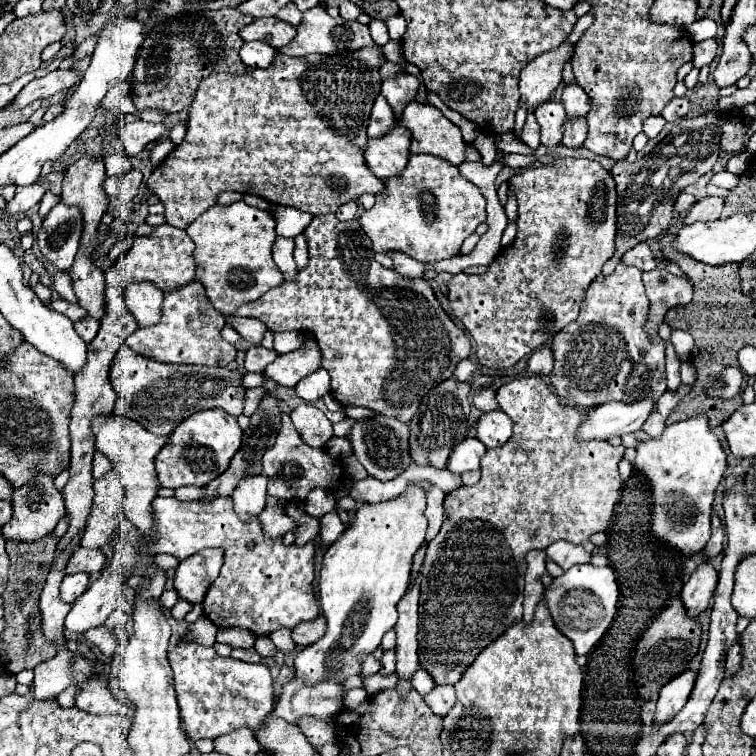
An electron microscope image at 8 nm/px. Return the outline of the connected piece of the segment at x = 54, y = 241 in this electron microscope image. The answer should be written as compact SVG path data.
M55 204L37 234L37 246L41 254L53 262L59 270L69 270L73 266L79 238L81 238L81 210Z

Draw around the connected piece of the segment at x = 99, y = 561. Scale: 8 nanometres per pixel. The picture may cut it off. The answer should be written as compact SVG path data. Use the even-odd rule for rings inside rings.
M79 546L67 562L67 574L77 574L77 572L97 574L103 568L103 564L105 564L105 554L101 550Z

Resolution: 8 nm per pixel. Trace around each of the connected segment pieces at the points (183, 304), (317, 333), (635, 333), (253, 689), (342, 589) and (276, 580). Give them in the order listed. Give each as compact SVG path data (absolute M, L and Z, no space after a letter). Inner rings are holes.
M193 280L191 284L165 294L161 322L151 328L137 328L137 332L133 332L127 338L127 344L137 354L165 364L227 366L231 360L235 360L237 350L235 346L221 338L223 326L225 326L223 314L209 304L203 284L199 280Z
M335 214L315 216L307 226L305 236L309 262L303 270L297 270L297 278L283 280L261 298L237 308L231 316L257 318L273 332L311 332L321 352L321 368L331 376L331 394L339 404L363 406L377 414L409 422L419 400L435 384L451 378L455 366L469 356L471 342L467 334L453 324L425 278L407 278L375 262L369 236L361 232L361 226L355 220L341 222Z
M619 264L611 276L595 278L585 292L577 320L567 324L553 338L555 368L549 374L553 390L567 404L577 408L597 406L609 400L635 402L635 400L643 400L649 394L653 396L653 400L657 400L667 388L665 386L665 342L661 338L649 338L645 334L643 326L647 322L647 312L649 312L649 300L643 288L639 268Z
M179 642L169 654L181 720L189 740L217 738L237 728L257 728L273 710L273 680L265 664L221 658L213 648Z
M413 482L397 498L391 498L381 504L361 504L355 512L355 520L345 528L345 532L327 548L321 566L319 578L319 604L321 612L327 618L327 632L315 644L303 648L295 654L295 680L285 684L283 694L273 710L273 716L279 716L291 724L297 724L301 716L315 716L325 722L333 722L335 714L341 710L341 680L357 676L361 672L361 660L375 652L381 644L381 638L397 622L397 602L405 594L411 580L411 564L415 552L425 544L425 490Z
M215 496L213 500L191 500L181 502L177 498L155 498L153 512L157 516L157 542L149 546L149 554L173 554L179 560L201 552L203 548L223 548L225 562L219 576L208 589L208 594L203 600L203 616L209 618L217 628L245 628L255 636L269 636L275 630L289 628L293 630L297 624L305 620L315 620L319 616L319 604L313 590L315 580L315 542L307 542L305 546L285 546L283 538L267 538L263 526L257 520L239 520L231 498ZM249 542L255 542L253 548L247 548Z

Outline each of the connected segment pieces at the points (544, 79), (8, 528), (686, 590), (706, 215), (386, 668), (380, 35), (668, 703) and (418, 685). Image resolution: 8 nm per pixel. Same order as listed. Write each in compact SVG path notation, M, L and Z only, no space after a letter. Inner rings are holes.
M561 44L543 56L531 60L521 72L519 90L521 98L527 102L527 108L533 110L547 100L547 96L559 86L561 72L565 62L571 60L575 44Z
M37 476L33 478L29 484L21 486L15 490L13 494L13 516L11 520L1 528L3 538L9 540L39 540L47 534L51 534L57 526L57 522L65 516L65 506L63 506L63 496L61 492L55 488L53 478L51 476Z
M709 562L701 564L685 582L679 600L683 602L691 618L697 618L701 612L705 612L711 606L715 586L717 586L717 572Z
M705 196L701 200L697 200L691 210L687 212L687 216L683 218L683 224L693 224L693 222L713 222L719 218L723 210L723 198L715 198L715 196Z
M391 648L391 650L385 650L385 654L383 654L383 658L381 658L381 672L383 674L391 674L393 670L395 670L395 648Z
M371 20L369 22L369 28L371 28L371 38L375 40L375 44L379 46L385 46L389 42L389 34L387 34L387 26L383 20Z
M689 668L681 672L681 676L675 676L669 684L665 684L665 688L661 688L657 700L657 720L649 726L651 730L657 730L661 724L669 722L685 706L695 680L697 680L697 670Z
M417 670L415 672L415 676L411 676L411 682L413 682L413 688L419 692L419 694L427 694L427 692L431 692L431 688L435 686L435 682L433 682L433 678L425 672L425 670Z

